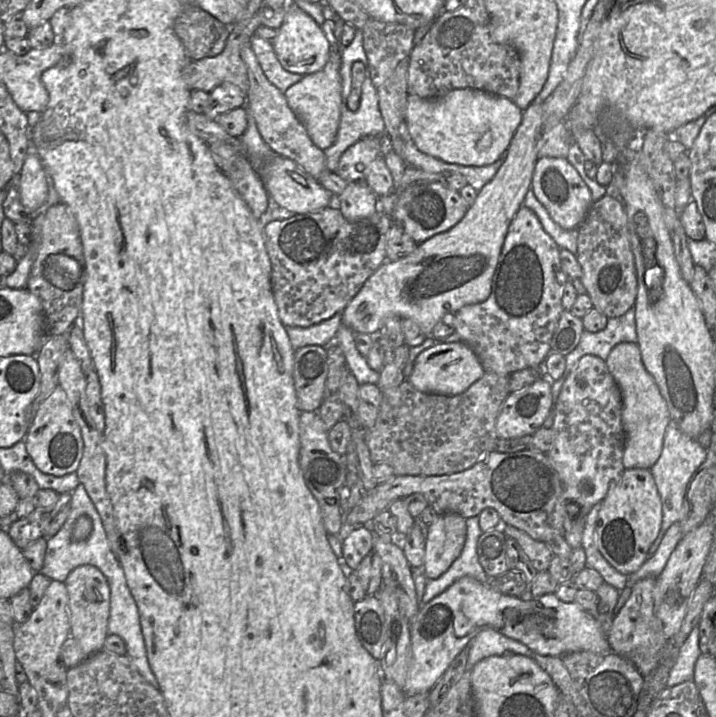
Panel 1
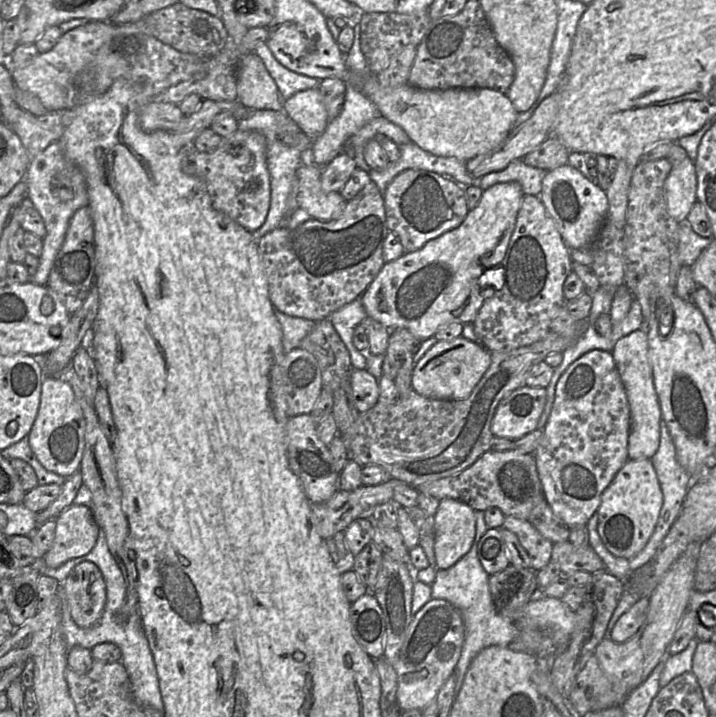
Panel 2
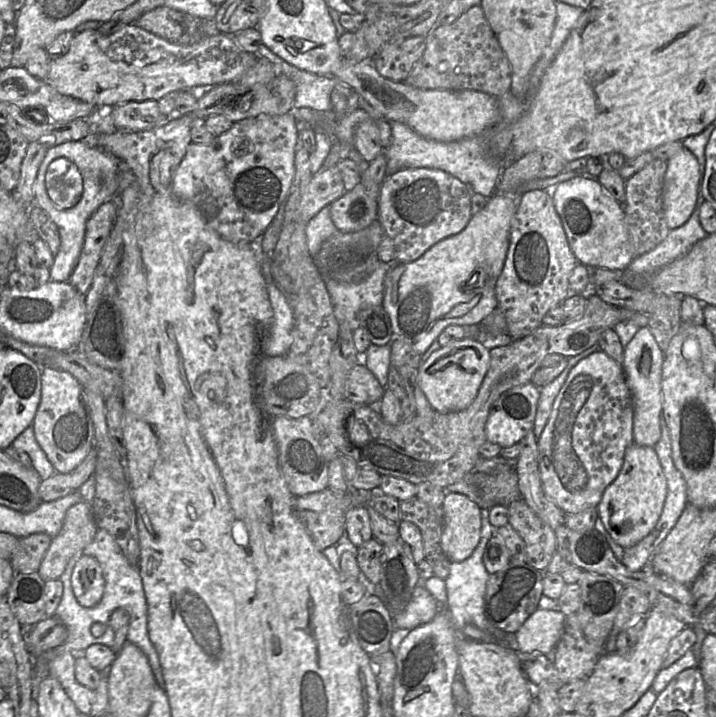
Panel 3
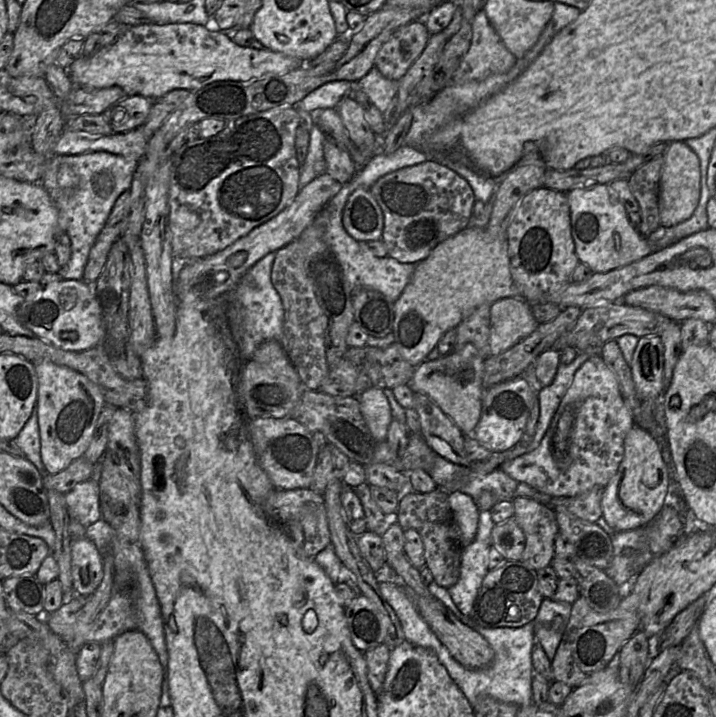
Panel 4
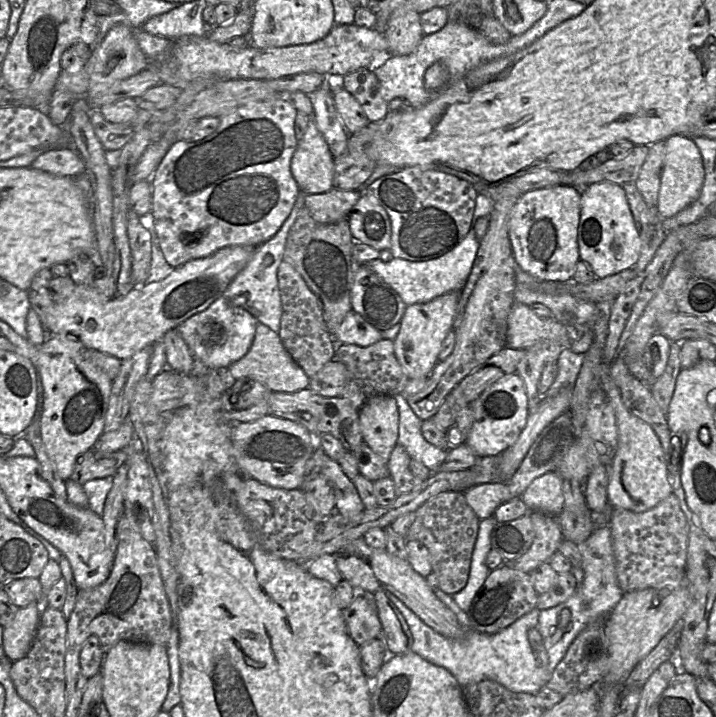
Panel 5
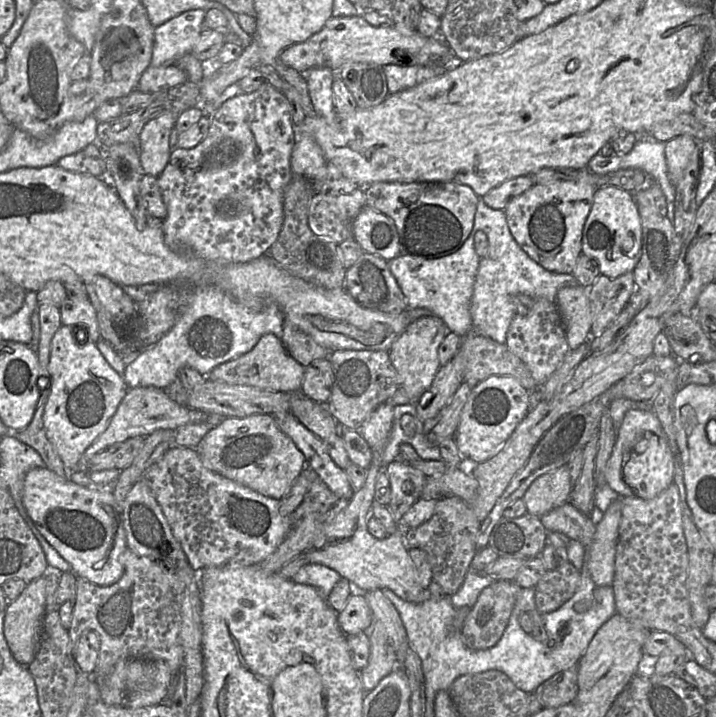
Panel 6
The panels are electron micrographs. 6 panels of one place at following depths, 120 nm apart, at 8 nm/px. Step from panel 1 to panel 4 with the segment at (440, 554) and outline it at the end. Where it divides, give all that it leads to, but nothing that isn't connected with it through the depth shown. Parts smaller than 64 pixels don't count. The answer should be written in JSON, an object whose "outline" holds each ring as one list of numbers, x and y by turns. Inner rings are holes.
{"outline":[[460,491,449,493,448,501,455,527,456,542,460,548,464,548,476,536,480,510,470,495]]}

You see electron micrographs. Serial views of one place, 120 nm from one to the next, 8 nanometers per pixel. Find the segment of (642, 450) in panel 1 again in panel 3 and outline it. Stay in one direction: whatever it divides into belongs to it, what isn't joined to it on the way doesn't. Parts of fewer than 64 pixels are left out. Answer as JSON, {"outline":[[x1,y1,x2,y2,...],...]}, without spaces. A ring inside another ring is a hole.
{"outline":[[641,327,624,347,622,368,633,399,633,442,640,446,655,447,661,438,662,364,664,352,648,327]]}

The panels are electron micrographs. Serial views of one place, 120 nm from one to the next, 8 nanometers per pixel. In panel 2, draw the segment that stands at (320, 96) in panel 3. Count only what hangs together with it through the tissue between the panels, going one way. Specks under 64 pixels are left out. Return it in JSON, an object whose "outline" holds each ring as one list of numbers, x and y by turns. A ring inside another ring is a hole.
{"outline":[[258,43,255,53,261,58,275,81,282,100,286,101,298,92,320,87,320,80,297,74,281,65,266,43]]}

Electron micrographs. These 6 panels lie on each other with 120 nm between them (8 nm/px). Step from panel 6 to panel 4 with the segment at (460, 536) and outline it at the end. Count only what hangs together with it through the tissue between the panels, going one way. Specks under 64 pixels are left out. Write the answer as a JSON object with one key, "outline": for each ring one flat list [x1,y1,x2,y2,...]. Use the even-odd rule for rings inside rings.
{"outline":[[439,488,429,493,406,490,401,496,398,511,393,517,404,531,415,529,421,535,426,566,432,572,434,581,447,589,457,583,461,565,461,549,455,538,448,495,447,491]]}

